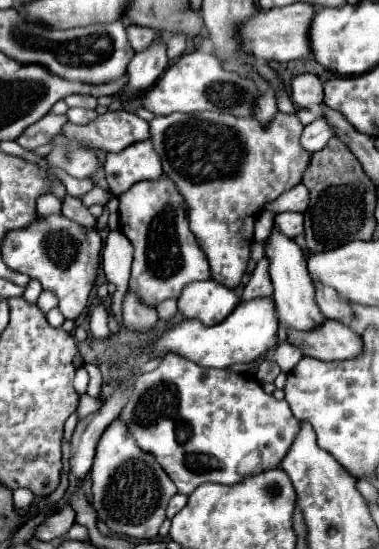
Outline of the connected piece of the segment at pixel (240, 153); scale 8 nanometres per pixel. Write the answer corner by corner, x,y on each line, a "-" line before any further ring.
198,112
198,114
168,114
156,116
150,122
150,134
154,150
162,160
164,174
178,186
188,208
190,230
196,236
200,250
206,254
212,280
224,286
240,286
246,264
250,260
250,244
254,240
254,224
258,214
268,202
282,192
302,182
302,174
310,164
310,152
302,150
300,134
304,126
296,114
276,112
274,120
262,126
256,118
238,118
222,112

